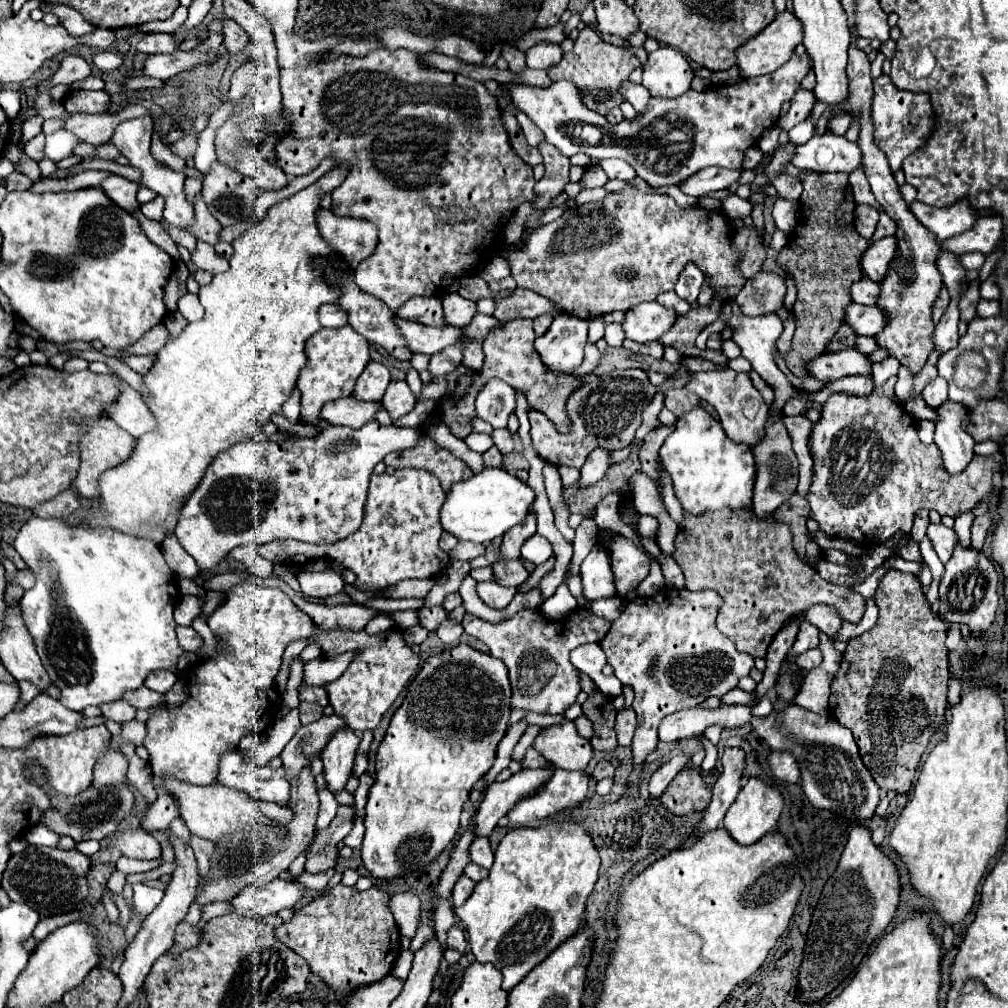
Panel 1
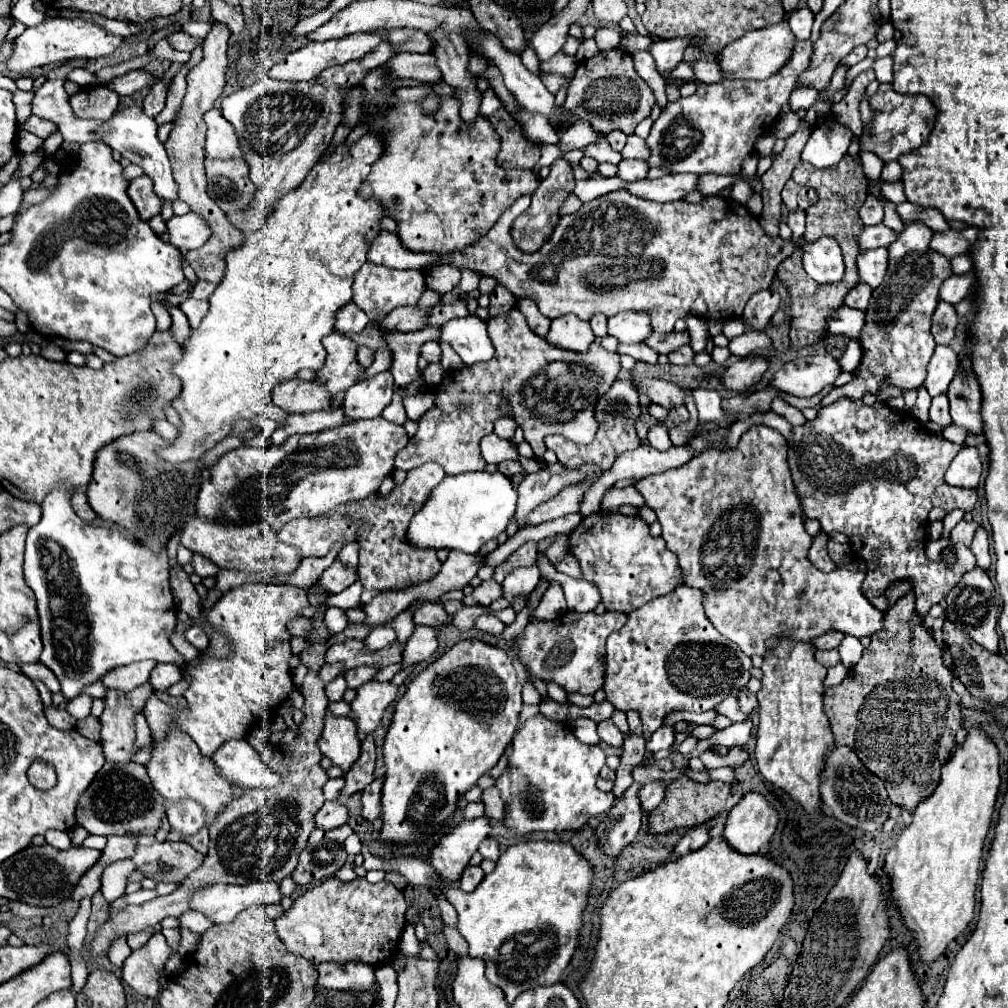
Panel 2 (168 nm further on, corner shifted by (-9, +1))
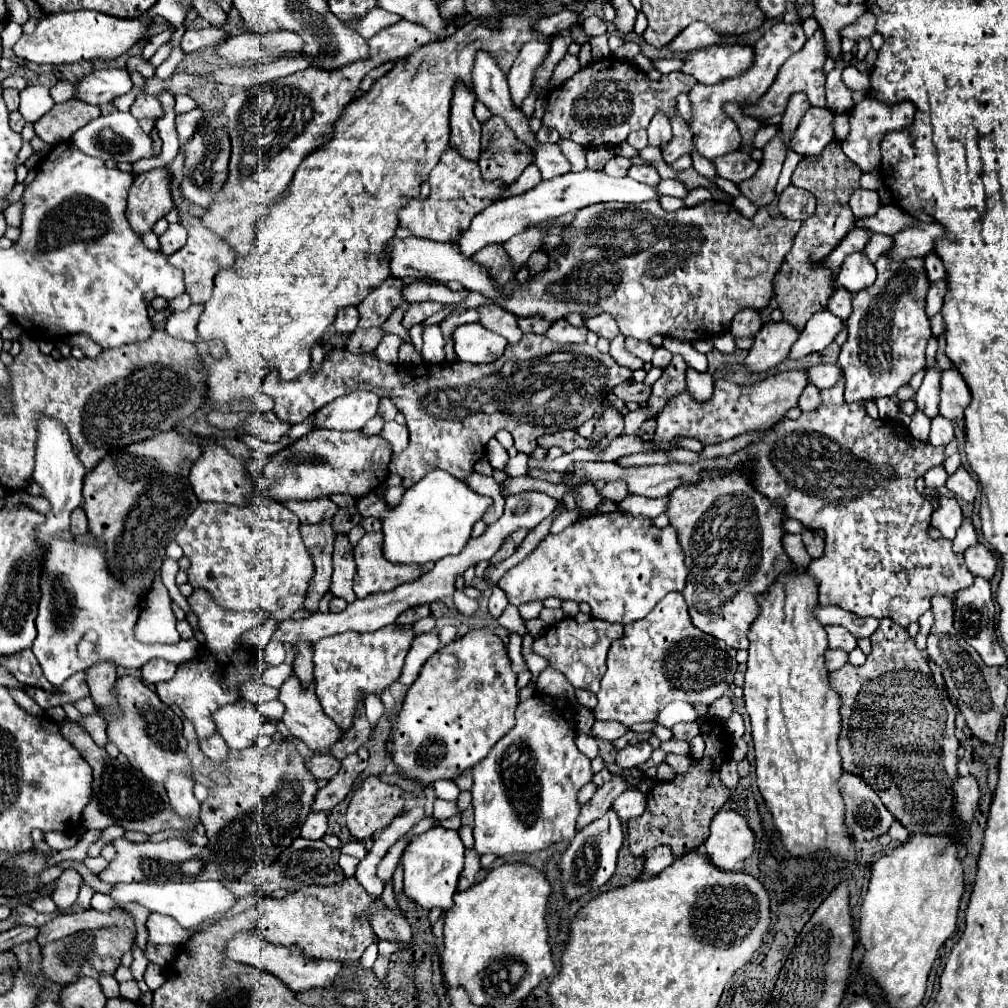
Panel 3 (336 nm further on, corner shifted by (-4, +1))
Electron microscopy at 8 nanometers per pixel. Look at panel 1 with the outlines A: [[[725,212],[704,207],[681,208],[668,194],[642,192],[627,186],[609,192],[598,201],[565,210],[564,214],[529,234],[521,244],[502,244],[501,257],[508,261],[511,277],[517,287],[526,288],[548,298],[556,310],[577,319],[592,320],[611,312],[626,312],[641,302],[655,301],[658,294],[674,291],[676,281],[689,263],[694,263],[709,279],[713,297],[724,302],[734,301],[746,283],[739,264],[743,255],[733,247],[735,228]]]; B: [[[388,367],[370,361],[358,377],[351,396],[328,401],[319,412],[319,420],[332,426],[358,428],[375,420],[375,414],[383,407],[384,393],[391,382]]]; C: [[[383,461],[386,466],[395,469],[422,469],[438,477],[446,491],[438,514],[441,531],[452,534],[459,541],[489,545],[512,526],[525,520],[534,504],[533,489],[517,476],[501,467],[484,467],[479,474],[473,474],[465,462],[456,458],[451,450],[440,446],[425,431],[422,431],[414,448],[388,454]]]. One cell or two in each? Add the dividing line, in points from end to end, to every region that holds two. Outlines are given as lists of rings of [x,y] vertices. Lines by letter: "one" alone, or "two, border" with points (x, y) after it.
A: one
B: two, border (350, 397), (359, 402), (380, 403)
C: two, border (473, 474), (466, 479), (455, 481), (446, 492)

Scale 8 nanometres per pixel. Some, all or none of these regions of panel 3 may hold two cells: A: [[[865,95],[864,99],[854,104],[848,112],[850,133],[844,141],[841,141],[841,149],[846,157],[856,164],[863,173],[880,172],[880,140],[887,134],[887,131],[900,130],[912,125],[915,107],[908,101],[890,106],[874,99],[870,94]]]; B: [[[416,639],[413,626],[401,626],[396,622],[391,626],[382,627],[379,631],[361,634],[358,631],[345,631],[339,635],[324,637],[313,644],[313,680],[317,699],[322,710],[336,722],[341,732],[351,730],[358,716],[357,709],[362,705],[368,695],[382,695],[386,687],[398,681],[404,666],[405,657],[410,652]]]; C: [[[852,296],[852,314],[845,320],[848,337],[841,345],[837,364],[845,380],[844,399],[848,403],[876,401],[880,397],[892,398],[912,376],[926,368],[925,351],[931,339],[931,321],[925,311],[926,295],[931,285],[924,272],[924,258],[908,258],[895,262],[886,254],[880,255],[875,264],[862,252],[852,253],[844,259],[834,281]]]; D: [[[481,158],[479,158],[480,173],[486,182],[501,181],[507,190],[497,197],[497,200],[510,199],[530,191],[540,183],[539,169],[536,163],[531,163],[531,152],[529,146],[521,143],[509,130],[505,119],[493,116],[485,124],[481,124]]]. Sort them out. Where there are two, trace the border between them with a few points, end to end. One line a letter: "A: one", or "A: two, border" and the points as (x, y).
A: one
B: one
C: two, border (875, 264), (875, 281), (853, 294)
D: two, border (531, 163), (519, 176), (507, 186)

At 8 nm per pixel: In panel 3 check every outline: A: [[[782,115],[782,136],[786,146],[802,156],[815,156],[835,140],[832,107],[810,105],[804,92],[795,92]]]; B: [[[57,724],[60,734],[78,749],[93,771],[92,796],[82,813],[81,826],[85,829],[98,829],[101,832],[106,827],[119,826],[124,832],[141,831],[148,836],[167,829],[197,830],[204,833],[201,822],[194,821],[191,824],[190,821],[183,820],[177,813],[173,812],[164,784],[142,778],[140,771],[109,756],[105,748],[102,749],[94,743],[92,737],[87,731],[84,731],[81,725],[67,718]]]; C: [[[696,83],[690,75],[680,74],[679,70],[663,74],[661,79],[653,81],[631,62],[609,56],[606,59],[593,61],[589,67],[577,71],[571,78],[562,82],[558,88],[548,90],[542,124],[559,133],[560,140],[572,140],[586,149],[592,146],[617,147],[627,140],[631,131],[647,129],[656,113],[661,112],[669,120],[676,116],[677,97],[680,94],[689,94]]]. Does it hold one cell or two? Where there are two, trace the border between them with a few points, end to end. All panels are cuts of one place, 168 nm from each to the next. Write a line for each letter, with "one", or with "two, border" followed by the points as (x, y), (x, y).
A: two, border (810, 105), (799, 118), (789, 138), (788, 146)
B: one
C: one

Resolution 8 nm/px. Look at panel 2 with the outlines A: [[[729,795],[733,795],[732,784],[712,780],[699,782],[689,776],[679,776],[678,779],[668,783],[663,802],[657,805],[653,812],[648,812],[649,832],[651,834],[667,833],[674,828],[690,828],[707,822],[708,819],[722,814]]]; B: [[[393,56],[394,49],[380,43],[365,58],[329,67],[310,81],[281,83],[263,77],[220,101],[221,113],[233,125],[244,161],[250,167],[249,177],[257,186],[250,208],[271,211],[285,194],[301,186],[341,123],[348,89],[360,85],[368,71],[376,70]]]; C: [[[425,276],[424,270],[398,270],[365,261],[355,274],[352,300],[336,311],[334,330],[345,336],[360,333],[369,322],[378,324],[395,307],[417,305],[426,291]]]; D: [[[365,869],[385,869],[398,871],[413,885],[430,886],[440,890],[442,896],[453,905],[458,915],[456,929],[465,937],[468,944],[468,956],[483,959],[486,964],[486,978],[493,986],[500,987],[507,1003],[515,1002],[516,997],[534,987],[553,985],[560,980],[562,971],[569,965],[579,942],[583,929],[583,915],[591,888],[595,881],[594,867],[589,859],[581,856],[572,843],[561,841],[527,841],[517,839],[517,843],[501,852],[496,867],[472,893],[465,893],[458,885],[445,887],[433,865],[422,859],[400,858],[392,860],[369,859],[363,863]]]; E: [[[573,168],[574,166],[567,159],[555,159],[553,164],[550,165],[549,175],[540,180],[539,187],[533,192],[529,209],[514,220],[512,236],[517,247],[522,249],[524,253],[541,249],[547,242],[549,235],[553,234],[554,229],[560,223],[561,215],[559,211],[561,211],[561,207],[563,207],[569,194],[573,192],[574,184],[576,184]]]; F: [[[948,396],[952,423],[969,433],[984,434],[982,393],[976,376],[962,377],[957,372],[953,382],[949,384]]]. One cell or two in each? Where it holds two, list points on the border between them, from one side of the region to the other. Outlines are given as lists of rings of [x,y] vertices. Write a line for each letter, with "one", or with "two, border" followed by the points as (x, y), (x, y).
A: one
B: one
C: two, border (352, 299), (361, 310), (369, 321)
D: one
E: one
F: one

